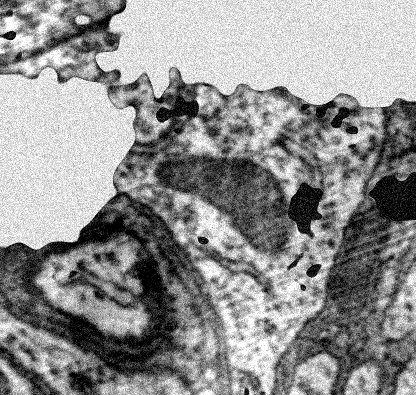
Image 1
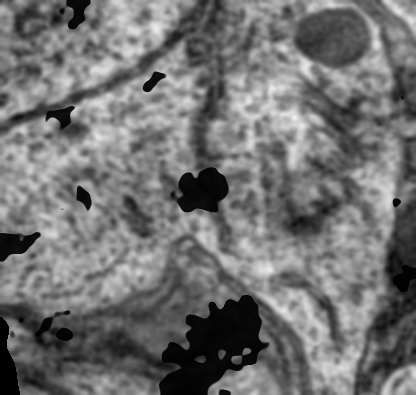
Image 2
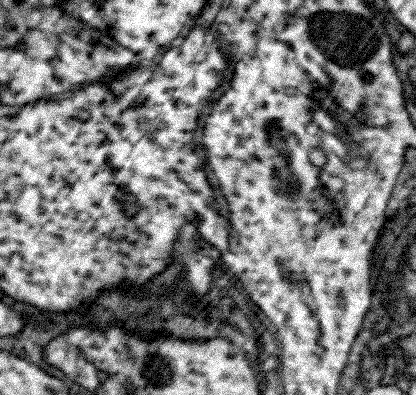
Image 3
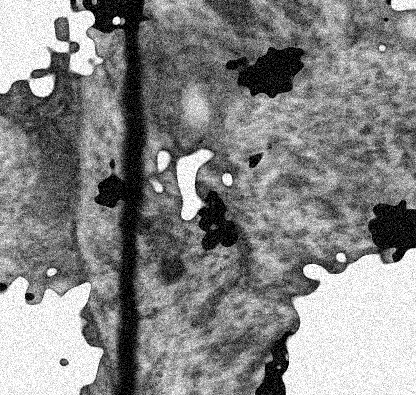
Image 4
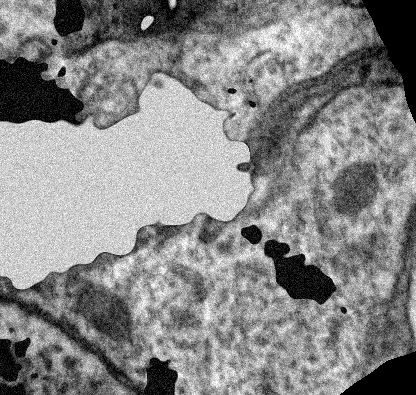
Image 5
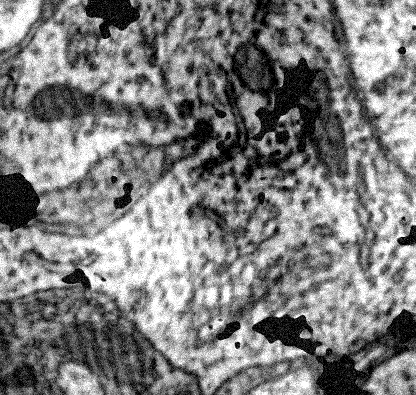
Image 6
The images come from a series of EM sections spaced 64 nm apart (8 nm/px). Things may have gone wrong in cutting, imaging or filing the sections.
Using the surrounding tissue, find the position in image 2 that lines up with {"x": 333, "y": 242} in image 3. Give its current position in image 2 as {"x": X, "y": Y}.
{"x": 341, "y": 237}

